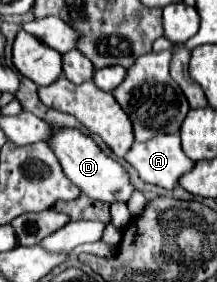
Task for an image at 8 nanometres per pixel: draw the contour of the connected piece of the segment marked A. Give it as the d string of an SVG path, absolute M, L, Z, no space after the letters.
M157 134L155 138L151 138L147 142L135 142L131 146L131 150L125 154L125 160L139 172L143 182L157 184L165 190L171 190L173 186L177 186L181 174L185 174L185 172L189 172L189 168L193 168L193 160L189 160L185 156L185 152L181 150L179 134Z

